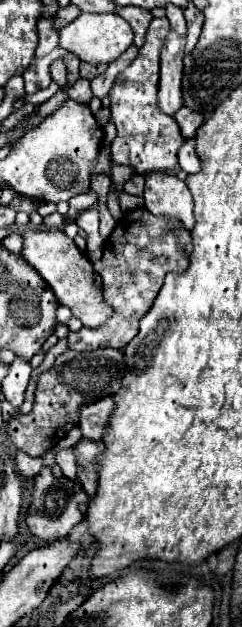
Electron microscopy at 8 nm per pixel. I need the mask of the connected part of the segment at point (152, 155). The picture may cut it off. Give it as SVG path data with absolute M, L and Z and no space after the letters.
M167 17L153 18L146 41L140 47L138 57L126 67L114 81L110 89L110 111L112 121L118 129L116 139L112 141L112 161L120 165L130 165L136 173L144 175L150 171L172 171L178 165L176 153L186 143L184 135L174 117L168 117L156 109L156 91L158 91L158 71L160 71L160 49L170 31Z

